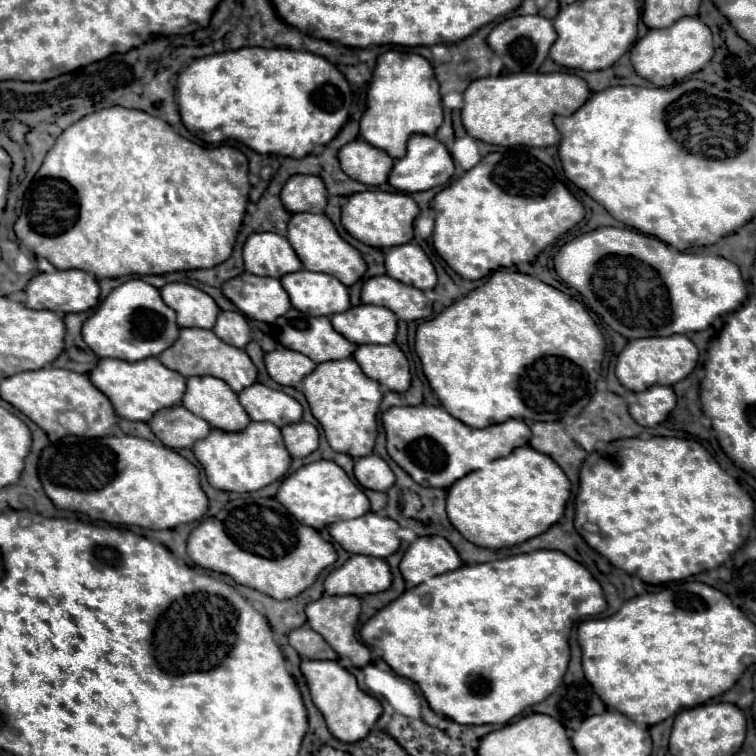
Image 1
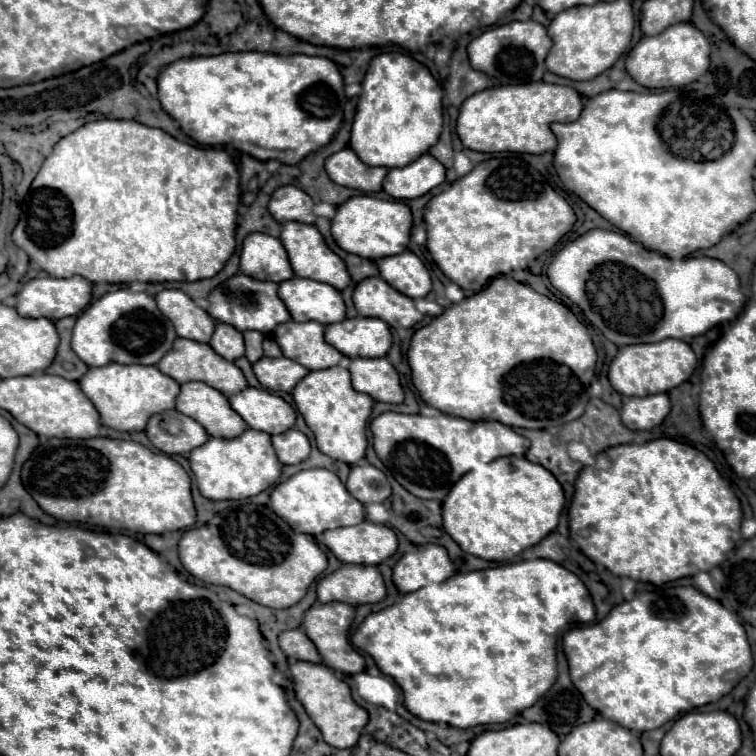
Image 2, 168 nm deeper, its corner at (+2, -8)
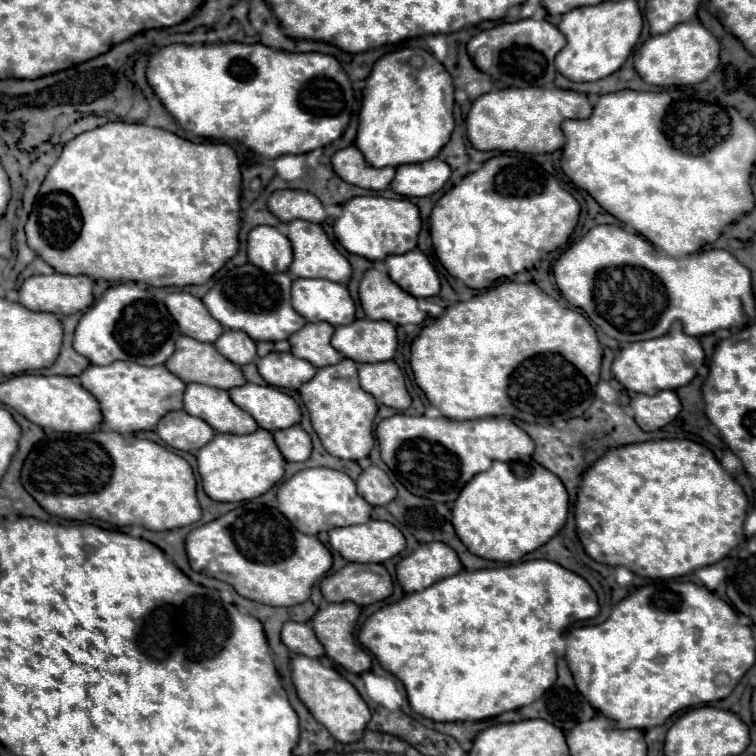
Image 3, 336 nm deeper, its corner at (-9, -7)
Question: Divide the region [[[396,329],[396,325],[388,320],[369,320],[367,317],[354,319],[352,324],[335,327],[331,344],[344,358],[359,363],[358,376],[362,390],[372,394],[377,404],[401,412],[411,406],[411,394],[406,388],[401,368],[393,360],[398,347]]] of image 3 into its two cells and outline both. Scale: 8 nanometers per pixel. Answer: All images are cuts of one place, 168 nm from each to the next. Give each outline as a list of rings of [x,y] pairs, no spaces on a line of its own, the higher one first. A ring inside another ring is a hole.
[[[354,319],[352,324],[335,327],[331,344],[356,363],[387,362],[393,360],[398,347],[396,329],[388,320]]]
[[[394,360],[359,363],[359,383],[362,390],[372,394],[377,404],[405,411],[411,406],[411,394],[401,368]]]

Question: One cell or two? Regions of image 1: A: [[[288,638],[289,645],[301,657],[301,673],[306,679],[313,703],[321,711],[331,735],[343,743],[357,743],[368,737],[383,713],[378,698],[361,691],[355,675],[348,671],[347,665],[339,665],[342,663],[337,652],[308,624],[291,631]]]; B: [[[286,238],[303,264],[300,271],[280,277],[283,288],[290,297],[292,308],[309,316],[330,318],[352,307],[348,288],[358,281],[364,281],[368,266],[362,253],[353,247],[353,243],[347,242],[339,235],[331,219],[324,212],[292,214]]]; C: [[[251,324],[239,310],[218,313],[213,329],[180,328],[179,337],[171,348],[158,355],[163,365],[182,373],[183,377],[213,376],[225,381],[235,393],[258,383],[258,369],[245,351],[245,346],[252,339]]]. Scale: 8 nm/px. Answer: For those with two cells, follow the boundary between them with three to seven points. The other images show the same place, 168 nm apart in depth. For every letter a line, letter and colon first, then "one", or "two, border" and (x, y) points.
A: two, border (301, 659), (304, 657), (312, 659), (337, 659), (340, 661)
B: two, border (303, 268), (327, 272), (337, 277), (348, 287)
C: two, border (211, 330), (224, 342), (244, 350)

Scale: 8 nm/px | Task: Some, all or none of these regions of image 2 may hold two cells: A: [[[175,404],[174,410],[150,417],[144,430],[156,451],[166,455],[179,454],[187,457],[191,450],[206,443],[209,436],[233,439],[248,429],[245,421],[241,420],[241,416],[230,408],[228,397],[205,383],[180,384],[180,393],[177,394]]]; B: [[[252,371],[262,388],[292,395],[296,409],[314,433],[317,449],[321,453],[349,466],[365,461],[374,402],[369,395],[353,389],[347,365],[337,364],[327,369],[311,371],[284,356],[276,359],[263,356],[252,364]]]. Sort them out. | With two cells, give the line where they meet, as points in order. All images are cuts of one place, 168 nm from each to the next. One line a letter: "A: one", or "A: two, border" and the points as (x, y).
A: two, border (174, 410), (176, 409), (194, 418), (209, 435)
B: two, border (309, 370), (292, 389), (291, 393)

